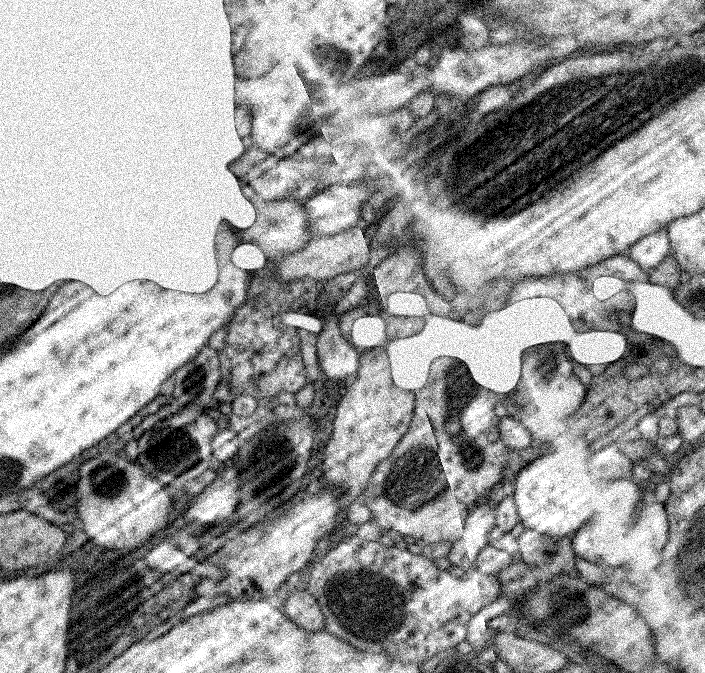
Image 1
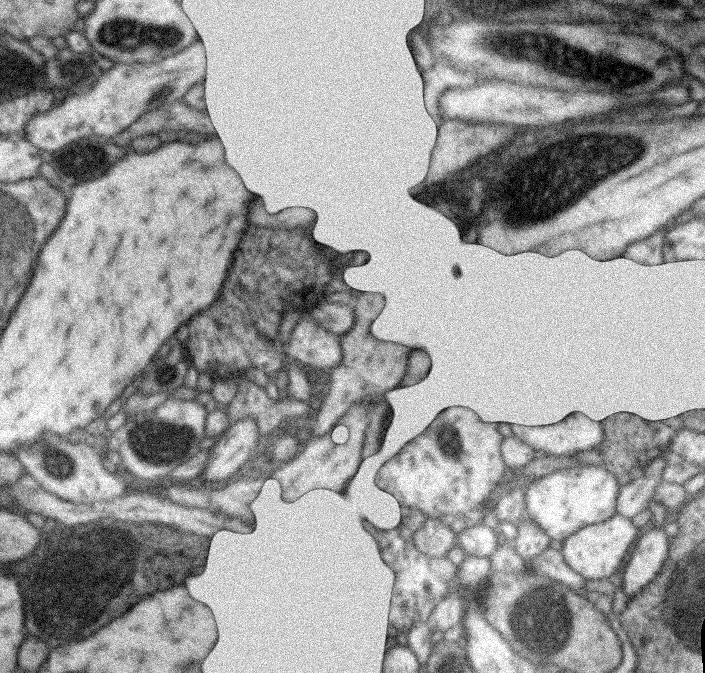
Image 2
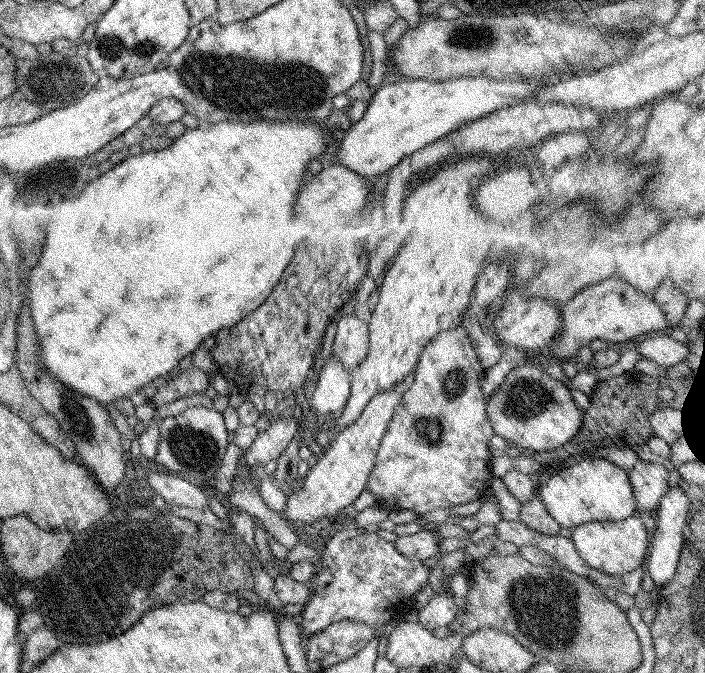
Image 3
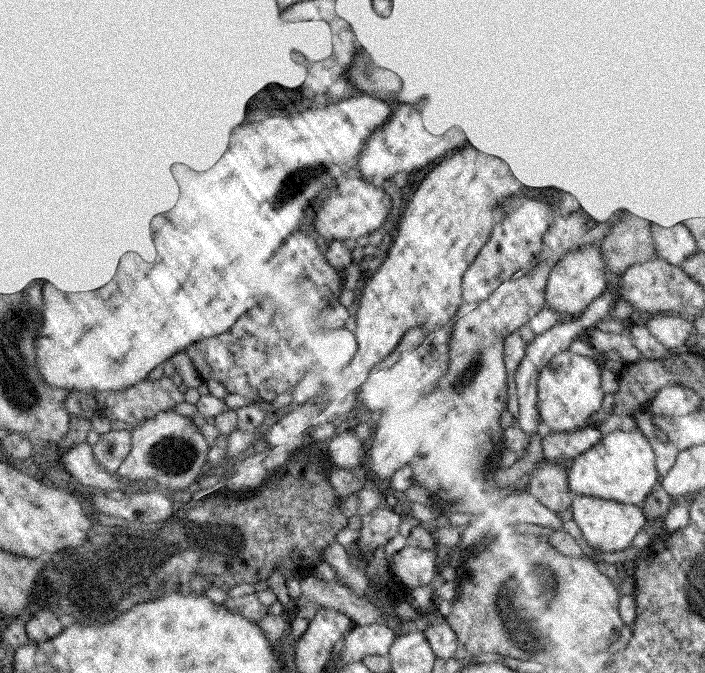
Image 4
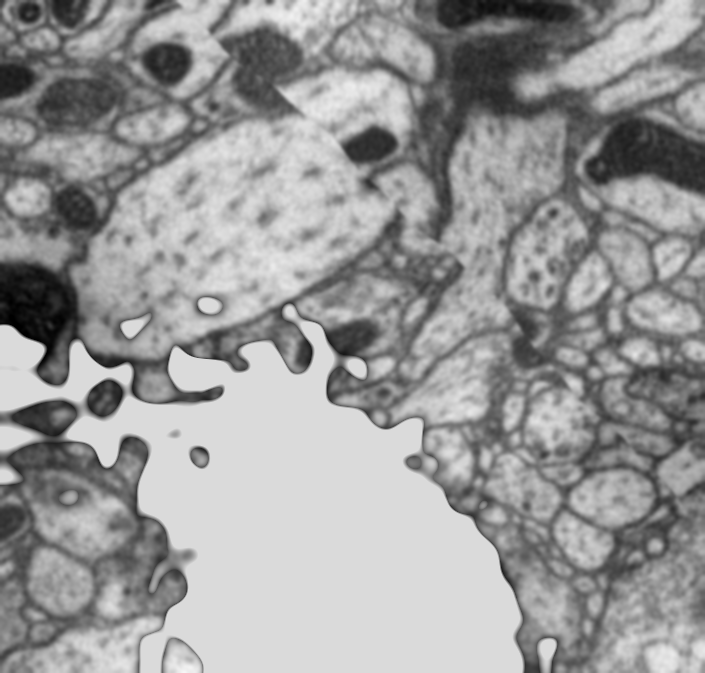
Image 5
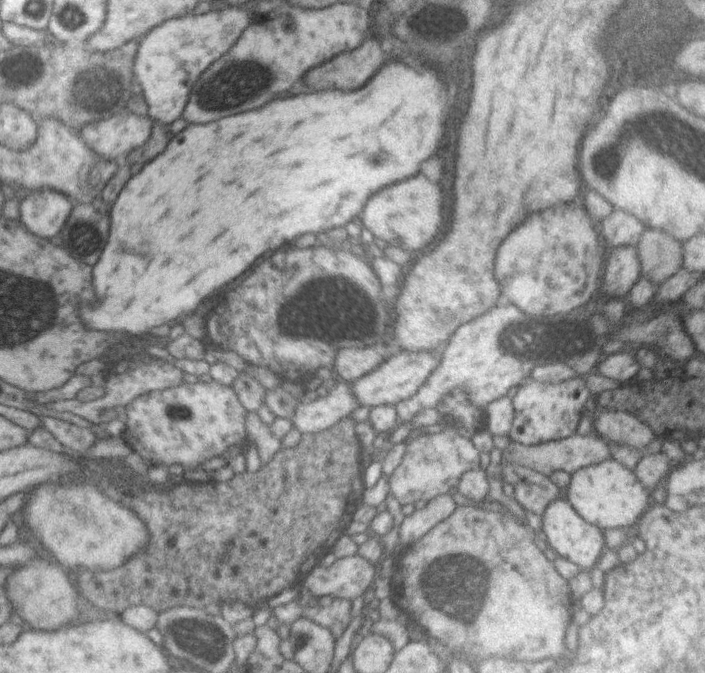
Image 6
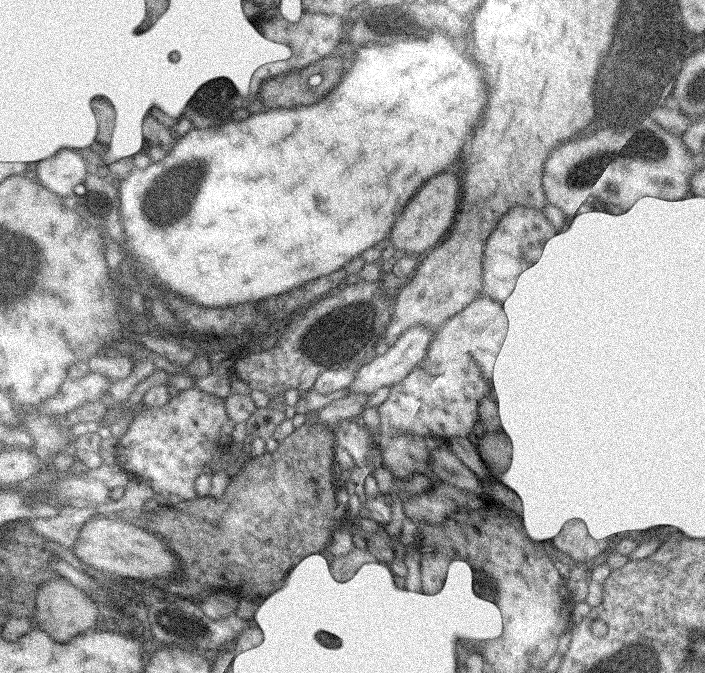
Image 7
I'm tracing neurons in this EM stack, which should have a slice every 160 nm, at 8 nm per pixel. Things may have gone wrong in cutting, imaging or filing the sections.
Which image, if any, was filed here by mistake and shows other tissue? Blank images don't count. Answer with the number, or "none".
none

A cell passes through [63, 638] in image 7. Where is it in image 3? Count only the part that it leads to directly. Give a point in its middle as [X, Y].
[28, 551]

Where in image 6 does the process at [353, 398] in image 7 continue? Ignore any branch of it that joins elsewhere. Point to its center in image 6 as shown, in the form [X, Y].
[313, 416]

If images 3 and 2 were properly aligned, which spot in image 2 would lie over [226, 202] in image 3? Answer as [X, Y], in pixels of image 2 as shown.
[223, 201]

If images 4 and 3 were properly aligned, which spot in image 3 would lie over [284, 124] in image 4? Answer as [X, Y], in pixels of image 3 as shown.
[288, 114]

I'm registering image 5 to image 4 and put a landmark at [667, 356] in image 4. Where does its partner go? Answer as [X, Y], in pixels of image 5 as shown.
[648, 370]

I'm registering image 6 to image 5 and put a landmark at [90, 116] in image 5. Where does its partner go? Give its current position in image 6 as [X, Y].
[90, 114]

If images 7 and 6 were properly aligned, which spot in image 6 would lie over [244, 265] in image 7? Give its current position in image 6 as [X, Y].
[218, 239]

